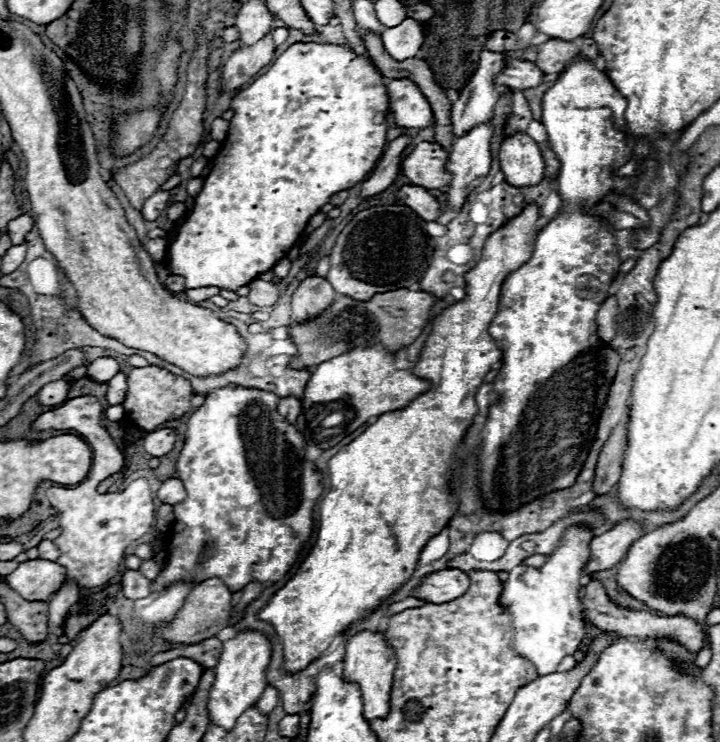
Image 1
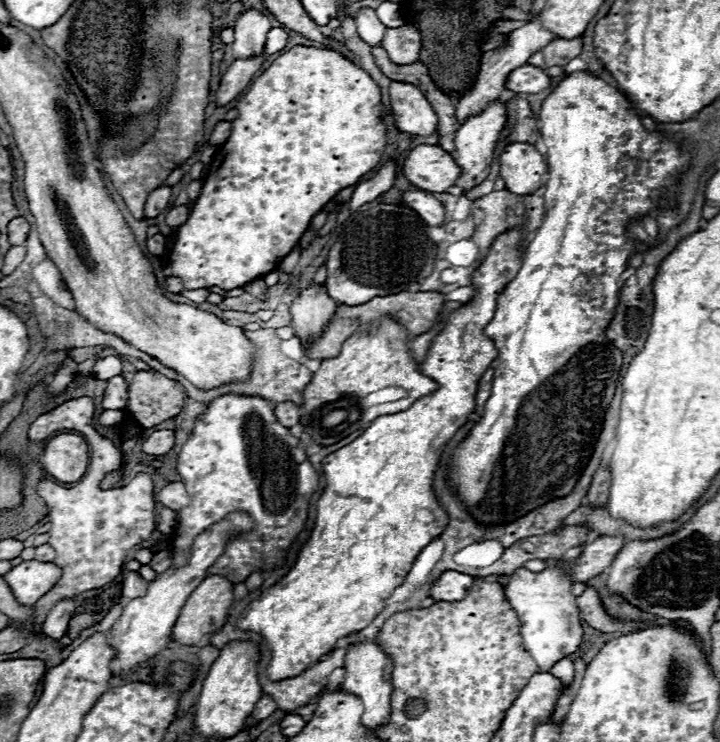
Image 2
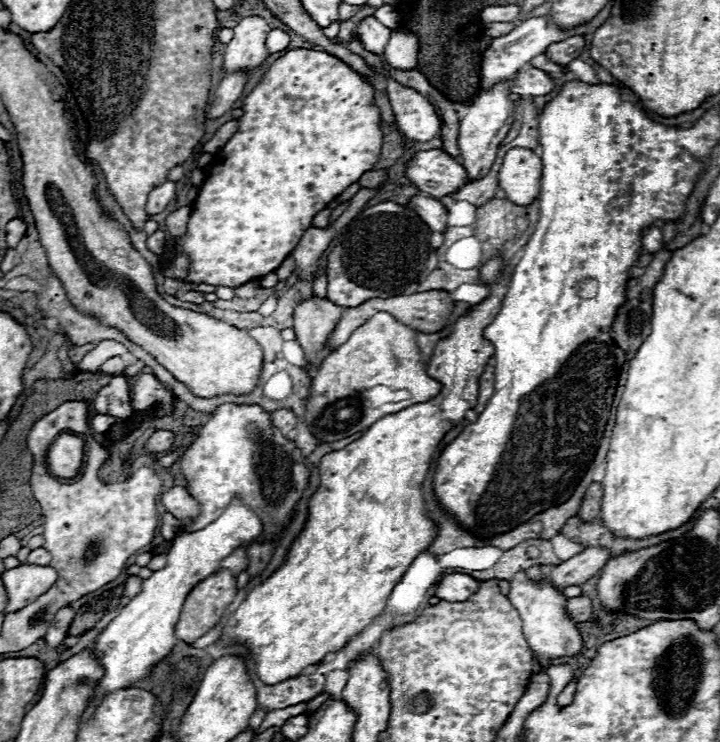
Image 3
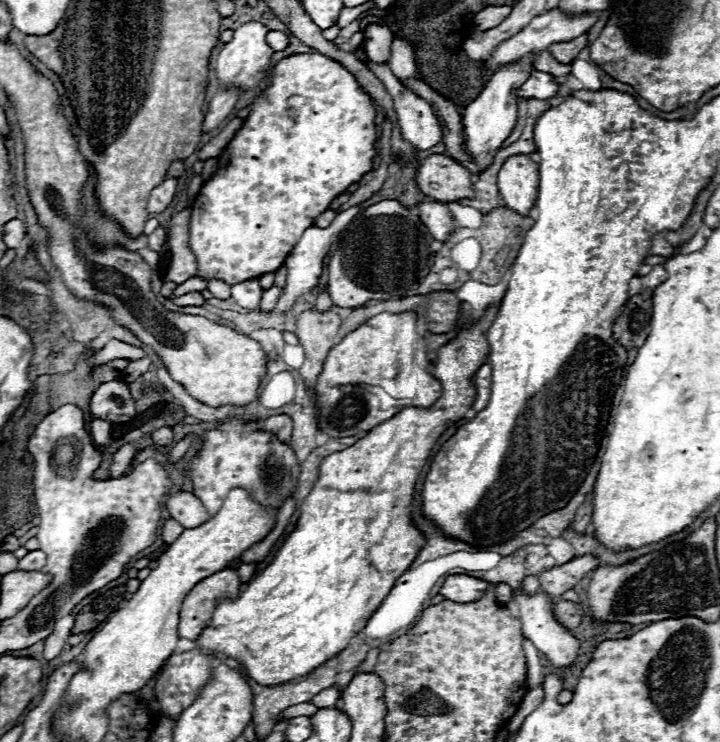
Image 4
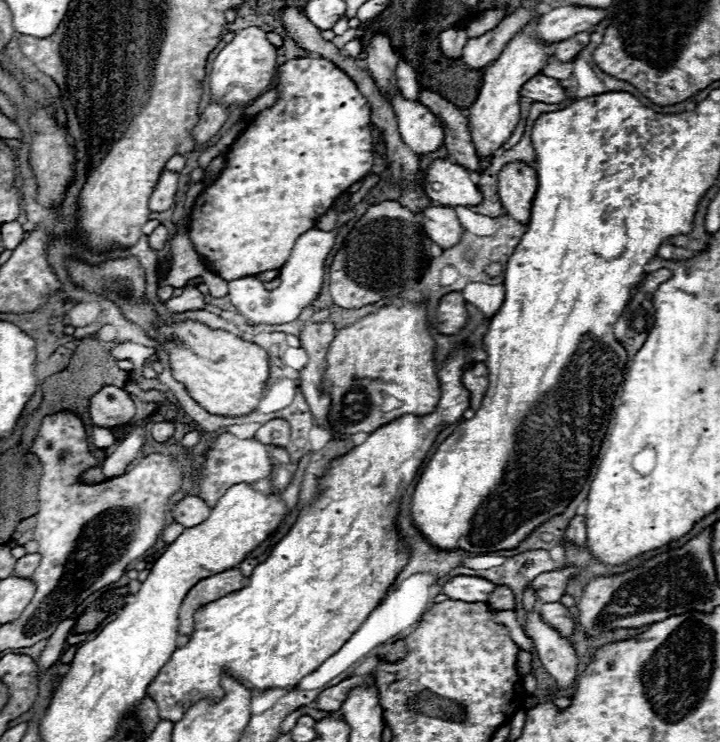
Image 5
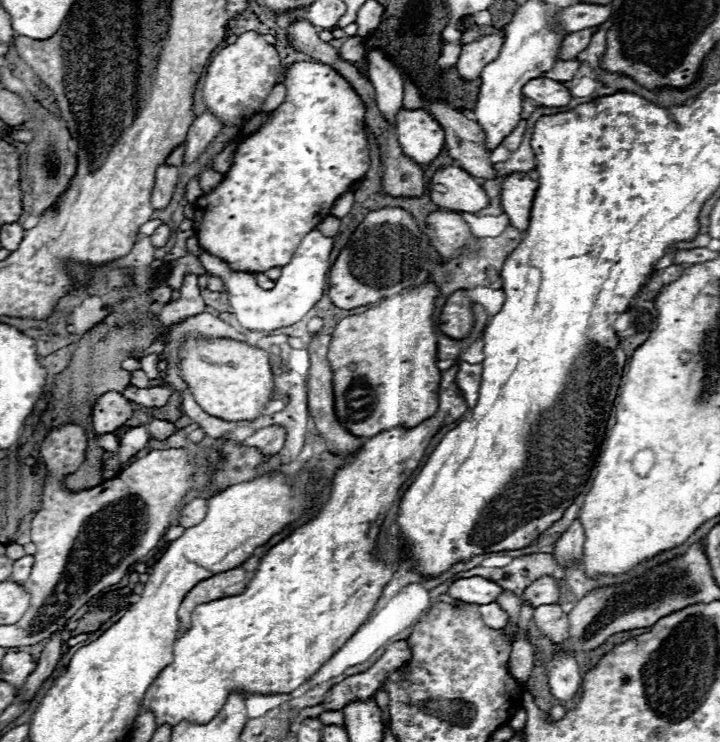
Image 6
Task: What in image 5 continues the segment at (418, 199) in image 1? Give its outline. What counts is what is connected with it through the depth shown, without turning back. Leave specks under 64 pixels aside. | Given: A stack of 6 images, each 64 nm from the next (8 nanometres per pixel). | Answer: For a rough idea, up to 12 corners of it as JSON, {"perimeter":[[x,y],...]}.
{"perimeter":[[448,206],[422,212],[424,230],[440,248],[458,244],[462,226]]}

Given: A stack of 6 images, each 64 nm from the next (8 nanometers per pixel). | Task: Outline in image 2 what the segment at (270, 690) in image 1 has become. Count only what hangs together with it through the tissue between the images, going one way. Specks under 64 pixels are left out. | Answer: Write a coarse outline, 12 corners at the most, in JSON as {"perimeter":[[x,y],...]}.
{"perimeter":[[270,694],[256,702],[254,718],[268,718],[278,706]]}

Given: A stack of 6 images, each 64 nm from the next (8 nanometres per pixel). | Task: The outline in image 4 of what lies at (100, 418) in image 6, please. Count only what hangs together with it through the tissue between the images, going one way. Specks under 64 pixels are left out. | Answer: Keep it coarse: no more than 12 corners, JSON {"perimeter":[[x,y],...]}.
{"perimeter":[[124,380],[102,384],[90,412],[110,422],[132,420],[136,408]]}

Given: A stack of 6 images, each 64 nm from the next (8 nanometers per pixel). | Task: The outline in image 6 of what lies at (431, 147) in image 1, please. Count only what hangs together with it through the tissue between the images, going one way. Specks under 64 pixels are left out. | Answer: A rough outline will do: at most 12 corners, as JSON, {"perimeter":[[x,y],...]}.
{"perimeter":[[442,166],[428,190],[438,208],[478,212],[488,206],[482,186],[458,166]]}

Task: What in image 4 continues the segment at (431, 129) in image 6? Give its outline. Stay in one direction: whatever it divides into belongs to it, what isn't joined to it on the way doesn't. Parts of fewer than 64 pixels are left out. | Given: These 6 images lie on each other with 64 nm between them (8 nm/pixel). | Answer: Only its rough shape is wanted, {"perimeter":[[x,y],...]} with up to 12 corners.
{"perimeter":[[368,59],[392,98],[402,138],[418,150],[442,140],[432,106]]}

